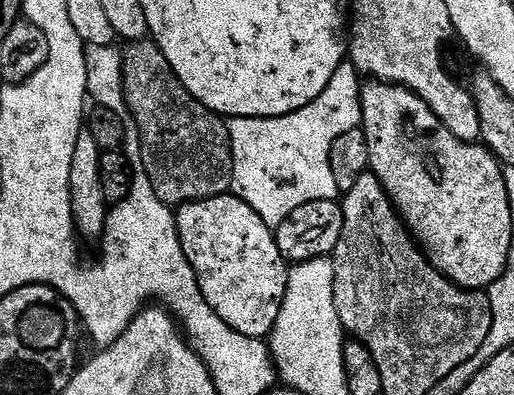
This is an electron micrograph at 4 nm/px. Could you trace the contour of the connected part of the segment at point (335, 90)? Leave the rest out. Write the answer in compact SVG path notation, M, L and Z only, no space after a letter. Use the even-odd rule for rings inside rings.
M344 61L337 73L333 73L333 81L329 81L329 85L325 85L325 89L321 93L321 97L317 97L309 105L305 105L301 109L297 109L288 115L281 117L273 117L272 119L232 119L226 120L227 136L231 142L231 152L233 153L233 177L231 178L231 191L241 201L245 201L245 205L249 205L253 209L253 213L257 213L257 217L261 217L261 221L265 221L265 225L269 228L279 227L286 221L292 213L297 209L301 209L301 205L309 205L309 201L329 201L330 199L338 200L341 192L337 189L337 180L333 178L333 169L329 165L329 153L333 141L337 141L337 137L341 137L341 133L349 133L356 130L362 124L363 110L361 109L361 101L359 100L359 92L361 90L361 77L356 71L355 66L349 61Z

